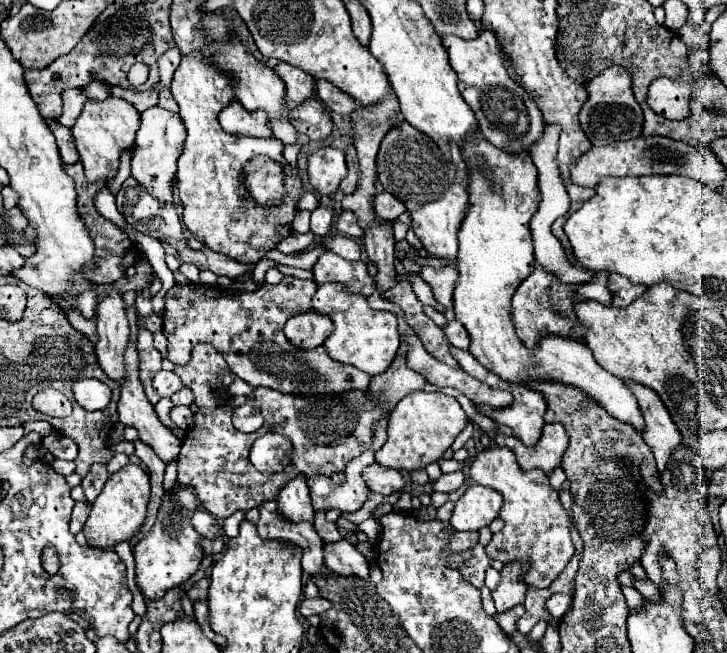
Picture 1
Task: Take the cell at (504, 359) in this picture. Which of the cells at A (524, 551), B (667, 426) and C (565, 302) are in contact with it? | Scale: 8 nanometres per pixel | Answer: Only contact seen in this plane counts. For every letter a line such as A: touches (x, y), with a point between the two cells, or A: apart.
A: apart
B: touches (637, 403)
C: touches (513, 321)

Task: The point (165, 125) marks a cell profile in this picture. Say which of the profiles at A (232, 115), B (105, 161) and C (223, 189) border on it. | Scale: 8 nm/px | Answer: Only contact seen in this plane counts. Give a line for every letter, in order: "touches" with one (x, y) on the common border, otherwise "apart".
A: apart
B: touches (136, 134)
C: touches (182, 146)

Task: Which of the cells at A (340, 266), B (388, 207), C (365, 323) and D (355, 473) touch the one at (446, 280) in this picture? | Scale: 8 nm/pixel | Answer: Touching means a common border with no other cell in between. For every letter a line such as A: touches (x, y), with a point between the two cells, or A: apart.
A: apart
B: apart
C: apart
D: apart

